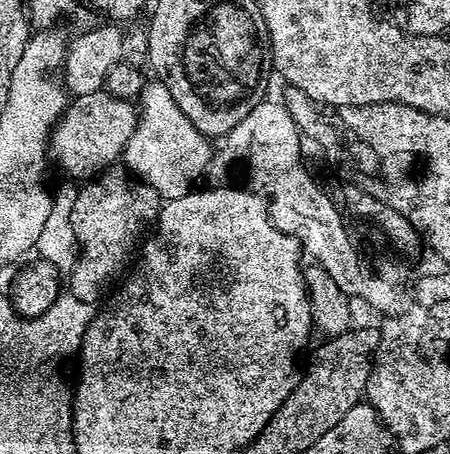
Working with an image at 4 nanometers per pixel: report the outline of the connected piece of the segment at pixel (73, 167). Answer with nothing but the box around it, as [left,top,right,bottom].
[47,92,137,178]

